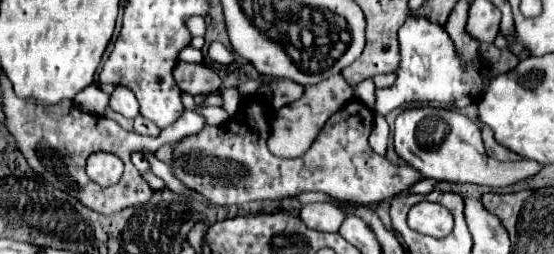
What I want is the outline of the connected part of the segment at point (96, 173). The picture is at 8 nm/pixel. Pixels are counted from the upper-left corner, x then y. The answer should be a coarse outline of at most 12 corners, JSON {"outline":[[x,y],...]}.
{"outline":[[94,152],[86,164],[90,180],[102,186],[122,178],[124,162]]}

